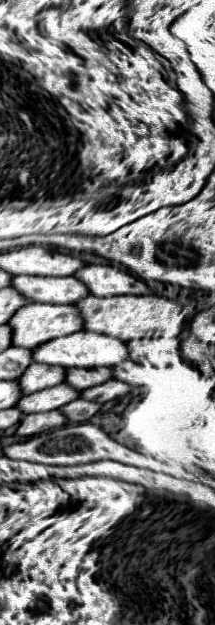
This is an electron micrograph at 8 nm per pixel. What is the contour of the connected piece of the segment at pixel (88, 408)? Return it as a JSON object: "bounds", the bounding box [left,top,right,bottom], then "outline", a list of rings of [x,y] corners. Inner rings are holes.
{"bounds":[62,399,100,423],"outline":[[[78,399],[78,401],[70,403],[70,405],[64,405],[62,411],[70,419],[70,423],[86,423],[100,411],[100,403]]]}

